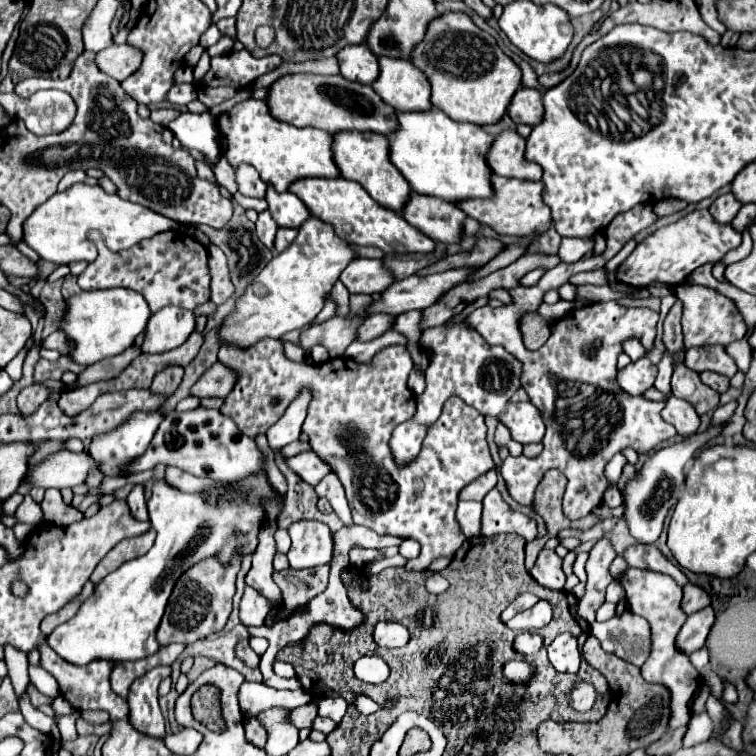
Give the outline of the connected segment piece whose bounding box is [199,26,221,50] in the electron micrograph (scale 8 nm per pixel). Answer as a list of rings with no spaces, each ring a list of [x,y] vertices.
[[[209,26],[209,28],[207,28],[207,32],[201,36],[201,42],[199,42],[199,44],[207,50],[207,48],[209,48],[209,46],[213,46],[219,38],[221,38],[221,32],[217,30],[217,26]]]

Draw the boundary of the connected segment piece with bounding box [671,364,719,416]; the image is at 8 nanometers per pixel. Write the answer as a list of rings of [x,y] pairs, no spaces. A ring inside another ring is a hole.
[[[679,364],[673,370],[671,388],[673,388],[675,396],[685,398],[687,402],[691,402],[699,416],[703,416],[705,412],[719,406],[719,394],[715,390],[711,390],[709,386],[705,386],[699,380],[699,374],[689,370],[685,364]]]

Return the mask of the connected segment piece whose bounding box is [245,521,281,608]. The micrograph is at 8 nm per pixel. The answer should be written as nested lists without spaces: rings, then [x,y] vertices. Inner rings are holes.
[[[266,521],[259,533],[259,552],[253,556],[253,566],[245,576],[245,584],[255,588],[261,596],[271,600],[273,608],[281,604],[281,590],[275,584],[273,574],[273,559],[276,553],[274,534],[277,530],[275,522]]]

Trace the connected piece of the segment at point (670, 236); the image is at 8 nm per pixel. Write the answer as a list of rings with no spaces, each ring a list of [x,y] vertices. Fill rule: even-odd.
[[[693,210],[677,222],[663,226],[661,230],[649,234],[643,242],[639,242],[637,248],[617,266],[615,278],[617,282],[633,288],[645,288],[653,282],[679,286],[687,282],[687,276],[695,268],[721,260],[729,250],[737,246],[739,232],[735,232],[731,224],[715,224],[715,220],[711,220],[709,210]]]

